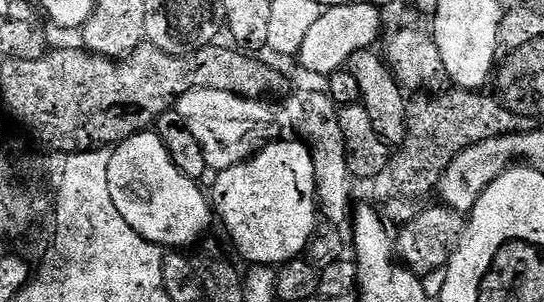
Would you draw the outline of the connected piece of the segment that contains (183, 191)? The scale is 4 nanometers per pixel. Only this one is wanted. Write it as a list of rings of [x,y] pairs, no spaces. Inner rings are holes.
[[[142,135],[135,141],[119,141],[113,146],[108,163],[108,191],[112,191],[116,211],[120,211],[128,227],[137,231],[144,240],[161,245],[166,251],[182,251],[186,249],[185,245],[194,245],[205,235],[210,217],[212,221],[212,205],[207,194],[205,197],[198,190],[199,182],[183,175],[176,163],[172,163],[172,155],[168,155],[164,143],[151,141]],[[154,184],[159,185],[159,195],[166,197],[166,205],[149,205],[146,202],[146,197],[154,193],[150,186]]]

